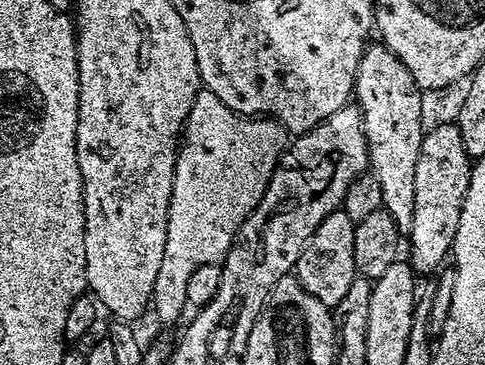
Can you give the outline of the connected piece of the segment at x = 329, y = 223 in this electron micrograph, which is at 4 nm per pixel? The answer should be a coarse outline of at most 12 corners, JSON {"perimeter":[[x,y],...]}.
{"perimeter":[[340,209],[308,237],[293,276],[333,309],[356,278],[354,228]]}

